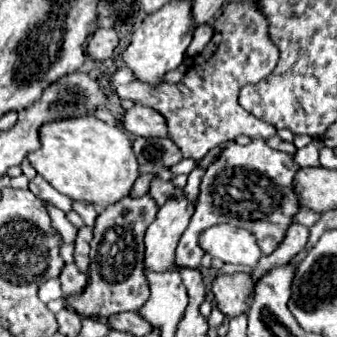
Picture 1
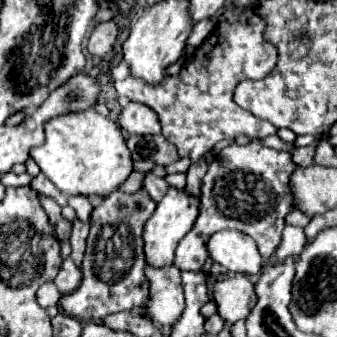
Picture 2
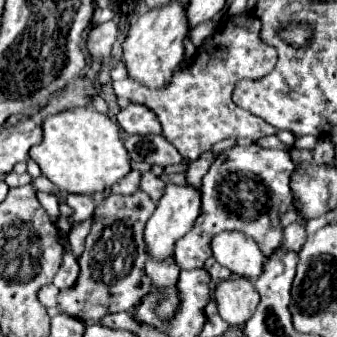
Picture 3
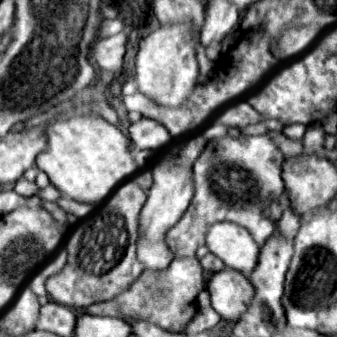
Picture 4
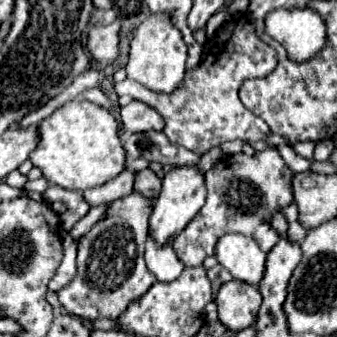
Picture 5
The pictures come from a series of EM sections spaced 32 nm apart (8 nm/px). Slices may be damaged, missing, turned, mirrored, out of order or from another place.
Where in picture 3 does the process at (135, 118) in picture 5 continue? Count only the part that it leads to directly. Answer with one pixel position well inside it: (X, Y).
(136, 120)

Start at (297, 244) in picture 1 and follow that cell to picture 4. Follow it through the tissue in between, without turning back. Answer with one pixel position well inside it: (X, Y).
(289, 225)

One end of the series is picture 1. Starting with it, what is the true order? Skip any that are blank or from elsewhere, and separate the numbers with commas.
1, 2, 3, 4, 5

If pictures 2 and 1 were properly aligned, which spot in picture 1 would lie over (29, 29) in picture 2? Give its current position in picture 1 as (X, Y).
(29, 20)

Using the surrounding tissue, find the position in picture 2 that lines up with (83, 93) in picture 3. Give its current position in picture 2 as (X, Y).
(83, 93)

